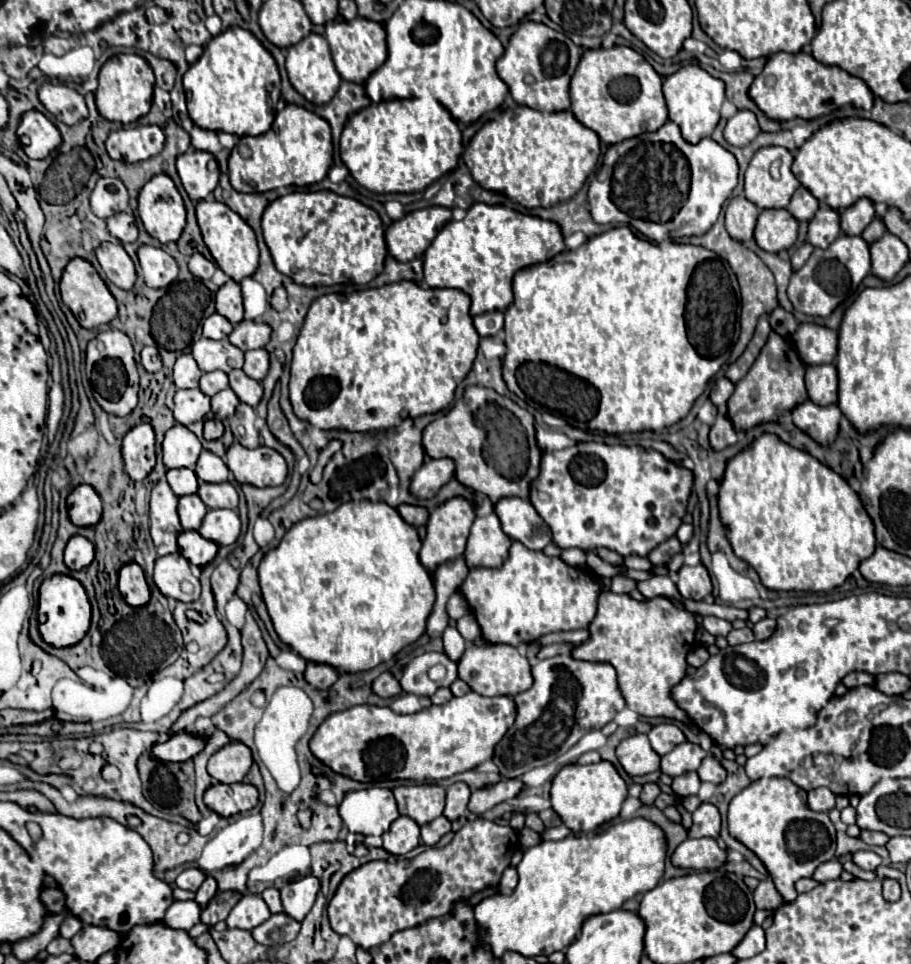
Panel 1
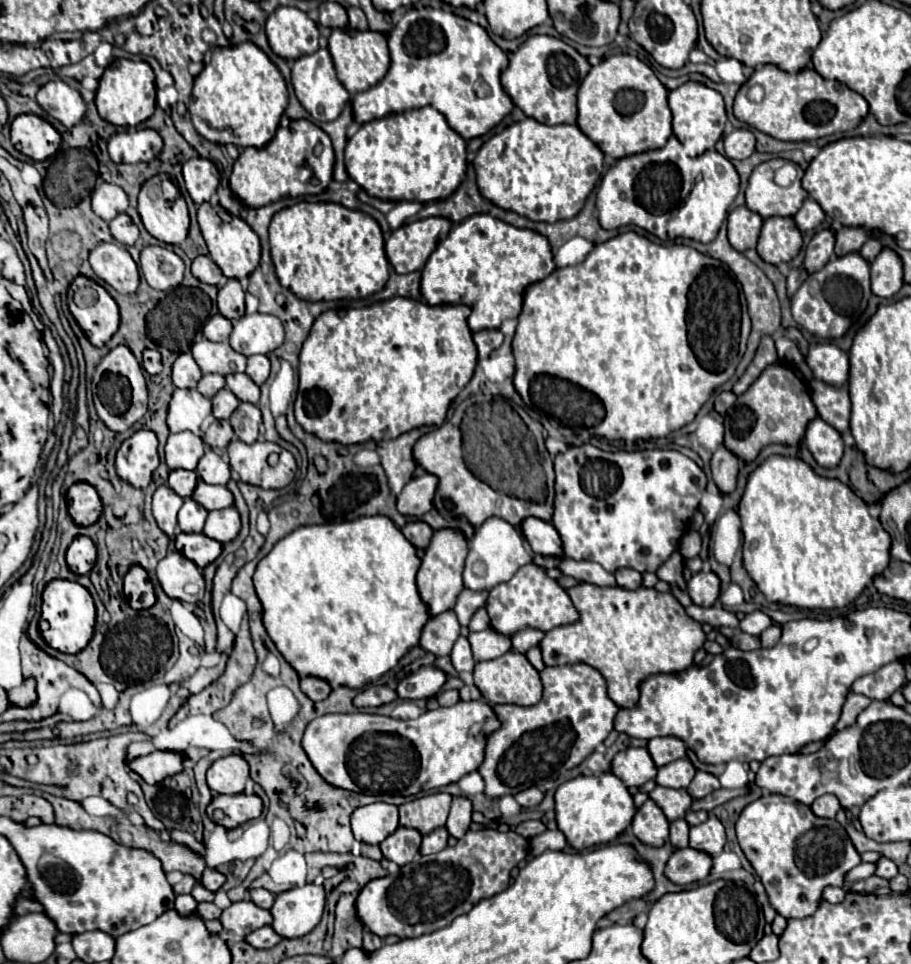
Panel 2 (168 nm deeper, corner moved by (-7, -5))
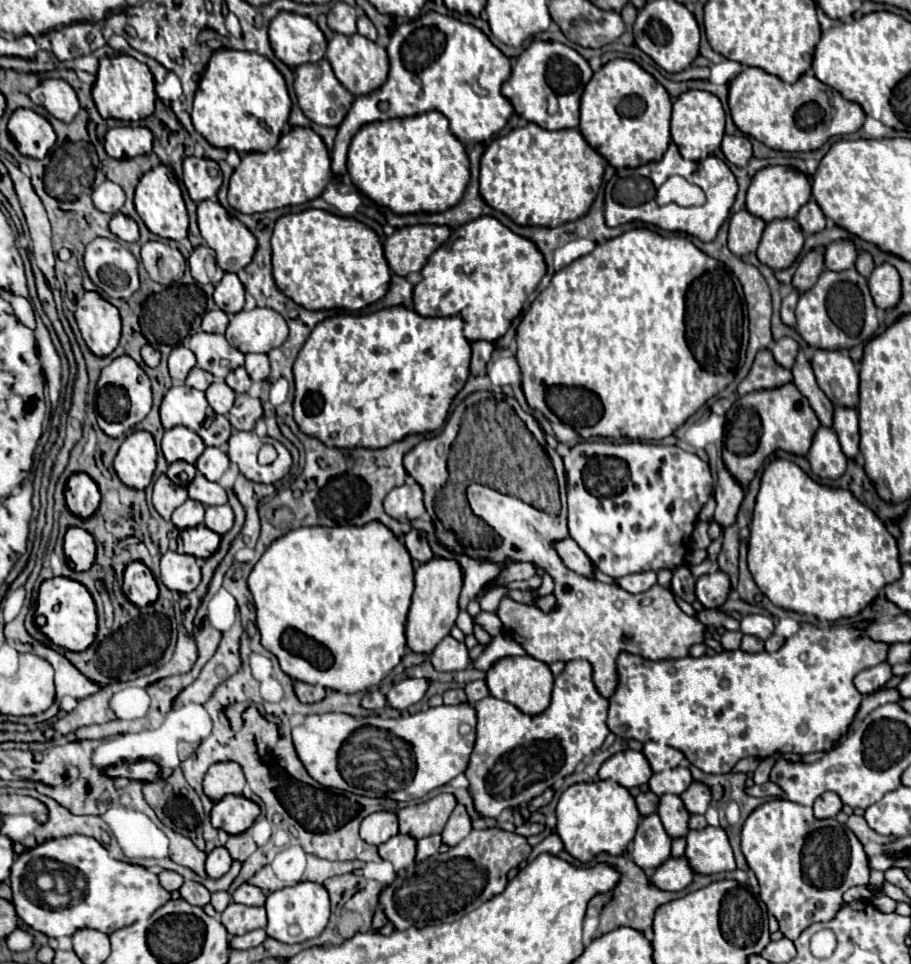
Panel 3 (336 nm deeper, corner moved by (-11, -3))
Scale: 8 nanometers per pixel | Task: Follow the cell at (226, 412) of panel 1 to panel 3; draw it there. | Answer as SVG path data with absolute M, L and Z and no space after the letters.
M213 381L209 385L209 389L205 391L205 397L207 397L207 401L215 413L225 415L233 407L235 391L225 381Z

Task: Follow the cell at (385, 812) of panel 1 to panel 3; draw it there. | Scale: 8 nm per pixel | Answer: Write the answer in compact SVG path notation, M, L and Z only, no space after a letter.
M373 813L361 823L361 839L371 845L381 845L397 835L397 815L395 813Z

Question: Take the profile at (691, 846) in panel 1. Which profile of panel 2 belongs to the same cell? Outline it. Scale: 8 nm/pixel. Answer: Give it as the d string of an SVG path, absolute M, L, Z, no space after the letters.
M685 847L673 851L665 867L665 875L677 885L689 885L705 879L711 873L711 867L713 867L713 857L693 847Z

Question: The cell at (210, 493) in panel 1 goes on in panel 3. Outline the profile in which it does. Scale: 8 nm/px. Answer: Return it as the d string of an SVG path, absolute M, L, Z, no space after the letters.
M197 471L197 475L195 475L195 479L189 483L187 491L189 491L189 499L201 501L205 507L227 503L227 493L225 493L225 489L223 489L219 483L209 481L209 479L207 479L205 475L201 475L199 471Z

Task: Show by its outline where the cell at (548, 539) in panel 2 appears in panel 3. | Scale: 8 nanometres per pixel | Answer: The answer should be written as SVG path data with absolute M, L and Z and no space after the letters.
M567 537L567 539L563 539L563 541L557 541L555 543L555 549L557 549L557 553L559 553L559 557L563 559L563 563L571 569L571 571L575 571L575 573L579 573L579 575L583 575L583 577L593 577L593 573L595 573L595 567L593 567L593 563L591 563L591 559L585 555L585 551L571 539L571 537Z

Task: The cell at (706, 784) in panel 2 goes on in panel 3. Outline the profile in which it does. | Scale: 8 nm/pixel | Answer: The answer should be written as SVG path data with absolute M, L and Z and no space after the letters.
M693 783L687 791L681 793L681 801L691 815L703 815L711 803L711 791L703 783Z

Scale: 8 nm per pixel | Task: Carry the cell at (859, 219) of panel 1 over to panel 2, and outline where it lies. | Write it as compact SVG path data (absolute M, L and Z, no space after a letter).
M841 227L837 231L835 255L845 255L845 253L851 253L851 251L859 251L865 241L867 241L865 227Z

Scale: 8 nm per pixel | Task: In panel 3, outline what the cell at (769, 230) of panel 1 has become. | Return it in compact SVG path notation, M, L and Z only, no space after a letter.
M775 219L767 223L759 249L757 259L771 269L787 269L797 259L803 249L805 235L797 221L793 219Z

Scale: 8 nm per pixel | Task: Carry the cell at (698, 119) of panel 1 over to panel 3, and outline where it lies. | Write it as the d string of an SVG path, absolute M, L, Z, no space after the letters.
M687 91L673 103L671 139L679 147L679 153L687 161L701 161L715 153L721 145L725 129L725 111L719 99L707 91Z

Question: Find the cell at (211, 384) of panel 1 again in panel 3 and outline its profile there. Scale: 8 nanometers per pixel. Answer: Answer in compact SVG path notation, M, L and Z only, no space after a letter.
M193 367L193 371L185 379L185 385L187 387L199 389L199 391L205 391L211 383L213 383L213 375L209 375L207 371L201 371L199 367Z

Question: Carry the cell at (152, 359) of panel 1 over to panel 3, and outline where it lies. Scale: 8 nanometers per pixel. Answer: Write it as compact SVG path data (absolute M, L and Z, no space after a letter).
M145 345L143 349L141 349L141 357L143 357L143 361L149 365L149 367L157 367L159 365L159 351L155 349L155 347L151 347L151 345Z

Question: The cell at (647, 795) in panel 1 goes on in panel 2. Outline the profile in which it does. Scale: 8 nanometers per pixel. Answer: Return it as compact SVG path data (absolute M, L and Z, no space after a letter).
M647 799L633 817L633 833L647 845L663 845L669 839L669 821L665 813L661 813L661 807Z

